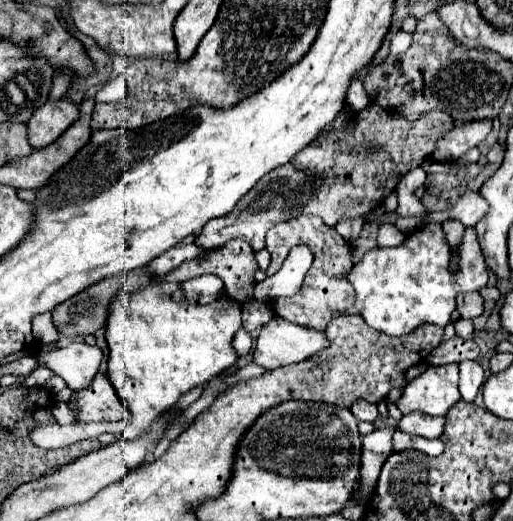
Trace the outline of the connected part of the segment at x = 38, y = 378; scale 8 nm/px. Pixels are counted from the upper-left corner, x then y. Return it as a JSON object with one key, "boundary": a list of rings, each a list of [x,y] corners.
{"boundary":[[[37,366],[27,378],[23,378],[21,380],[21,384],[23,386],[43,386],[49,378],[53,378],[55,374],[53,372],[49,372],[49,368],[47,366]]]}

